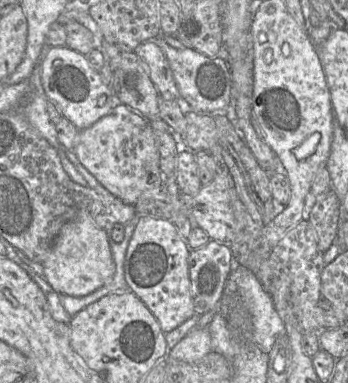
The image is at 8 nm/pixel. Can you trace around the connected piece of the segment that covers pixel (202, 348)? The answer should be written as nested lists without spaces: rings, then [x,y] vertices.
[[[192,328],[184,338],[168,350],[166,358],[191,363],[203,358],[211,351],[208,328]]]

